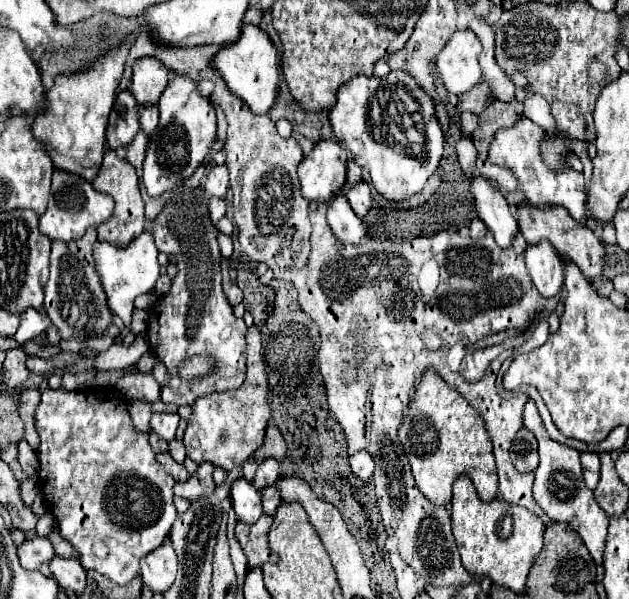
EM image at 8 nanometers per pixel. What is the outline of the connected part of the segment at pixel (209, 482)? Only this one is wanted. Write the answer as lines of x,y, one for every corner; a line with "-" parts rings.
201,463
197,465
197,471
189,475
185,483
175,483
175,495
183,499
197,499
197,497
207,497
213,493
215,483
213,483
213,465
211,463

